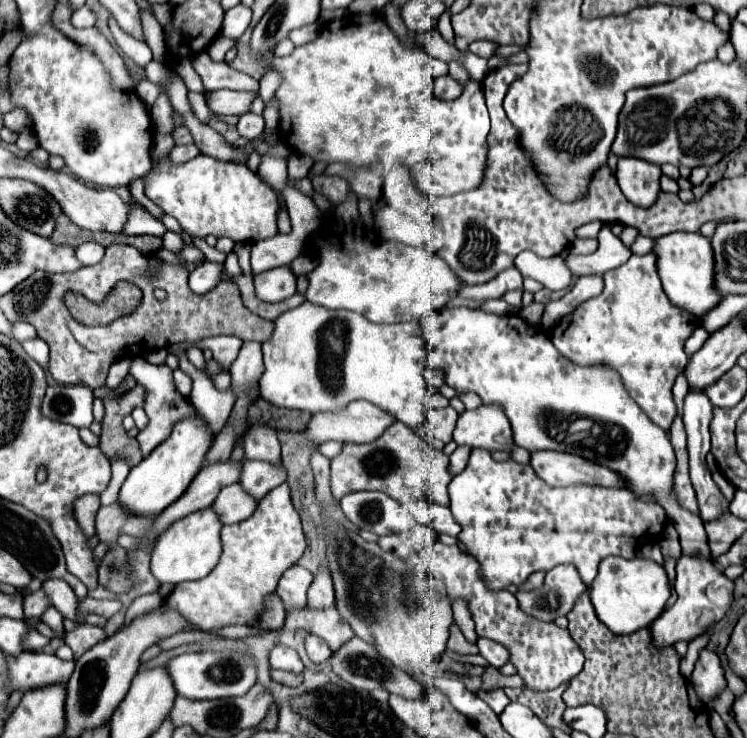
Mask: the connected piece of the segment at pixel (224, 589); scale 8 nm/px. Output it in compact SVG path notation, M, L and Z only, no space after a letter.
M282 483L280 487L272 489L270 493L266 493L254 515L248 517L242 523L234 523L234 525L224 525L222 527L222 557L218 561L218 565L204 577L198 581L186 581L176 585L174 593L166 599L166 605L172 605L172 609L184 613L184 617L188 617L188 621L192 621L192 625L196 625L198 629L210 631L210 629L218 629L224 625L250 625L264 603L264 597L272 591L276 591L278 579L282 577L282 573L292 567L304 553L306 549L306 539L302 533L302 525L300 525L300 515L292 505L290 499L290 487L288 483Z

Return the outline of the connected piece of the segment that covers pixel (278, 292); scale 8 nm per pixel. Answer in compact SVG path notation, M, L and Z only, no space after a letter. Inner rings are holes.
M276 267L254 275L254 293L264 303L278 303L296 293L296 277L288 267Z

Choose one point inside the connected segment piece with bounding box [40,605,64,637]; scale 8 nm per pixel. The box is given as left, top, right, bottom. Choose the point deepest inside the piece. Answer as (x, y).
(51, 617)

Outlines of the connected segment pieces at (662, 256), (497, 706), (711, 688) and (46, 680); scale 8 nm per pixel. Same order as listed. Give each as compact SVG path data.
M672 233L654 239L652 253L656 255L656 269L664 291L674 305L688 309L698 319L710 311L722 297L712 289L712 245L700 233Z
M478 691L476 693L482 701L486 701L496 713L502 713L504 707L510 703L510 699L506 697L504 691Z
M710 649L700 651L700 657L694 665L690 681L692 681L692 687L696 689L698 697L704 703L710 703L722 689L726 689L724 669L714 651L710 651Z
M26 651L26 653L18 655L16 659L8 657L8 669L10 669L10 687L8 689L10 691L16 691L16 689L28 691L34 687L68 681L74 671L74 663L62 661L56 655Z

